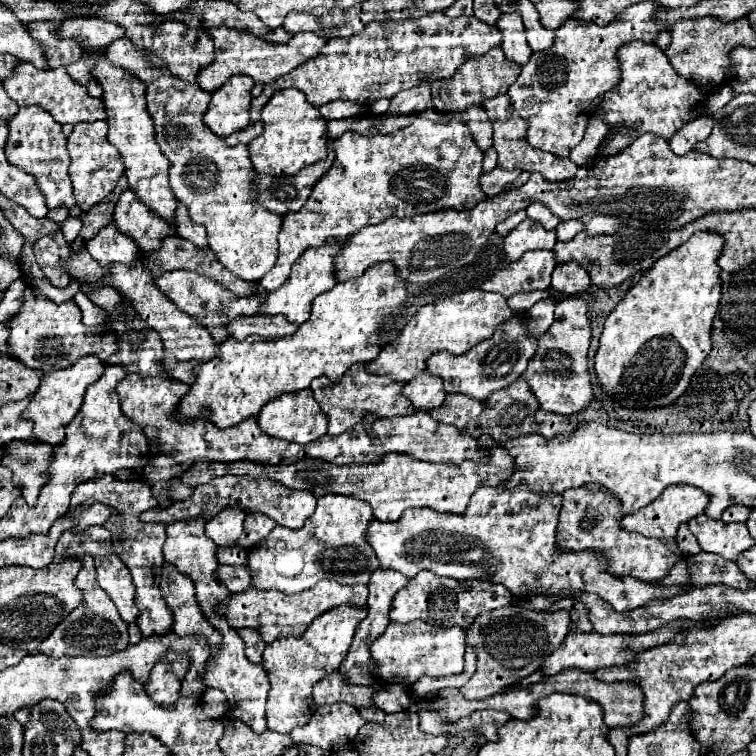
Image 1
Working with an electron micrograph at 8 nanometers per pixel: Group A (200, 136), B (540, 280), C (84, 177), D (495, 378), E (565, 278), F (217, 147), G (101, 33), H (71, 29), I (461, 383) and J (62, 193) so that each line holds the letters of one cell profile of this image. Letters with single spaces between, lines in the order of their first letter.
A F
B
C
D I
E
G H
J

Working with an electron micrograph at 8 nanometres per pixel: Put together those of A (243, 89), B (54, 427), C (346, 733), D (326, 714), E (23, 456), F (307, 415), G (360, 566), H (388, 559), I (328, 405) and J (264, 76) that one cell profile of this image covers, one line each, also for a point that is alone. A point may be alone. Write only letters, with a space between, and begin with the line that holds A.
A
B
C D
E
F
G
H
I
J

